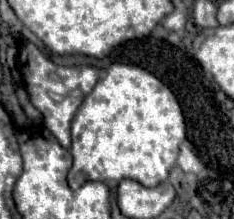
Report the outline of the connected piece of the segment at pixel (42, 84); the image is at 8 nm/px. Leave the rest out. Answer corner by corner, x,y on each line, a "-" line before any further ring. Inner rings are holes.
30,41
20,47
18,53
18,69
26,83
26,91
30,95
32,105
44,115
46,129
58,139
58,143
68,149
70,147
70,123
74,113
81,105
84,96
94,88
98,81
98,69
90,65
62,66
54,63
-
74,90
74,92
72,92

